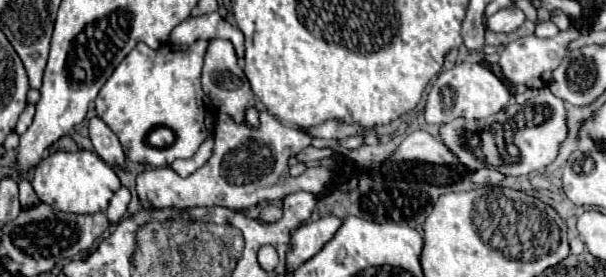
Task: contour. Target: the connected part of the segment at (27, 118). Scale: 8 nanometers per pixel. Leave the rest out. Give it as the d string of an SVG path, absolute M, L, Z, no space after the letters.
M35 105L26 106L22 114L20 114L20 118L18 118L18 124L16 124L16 132L18 132L18 134L24 134L24 132L26 132L26 128L32 124L35 112Z

